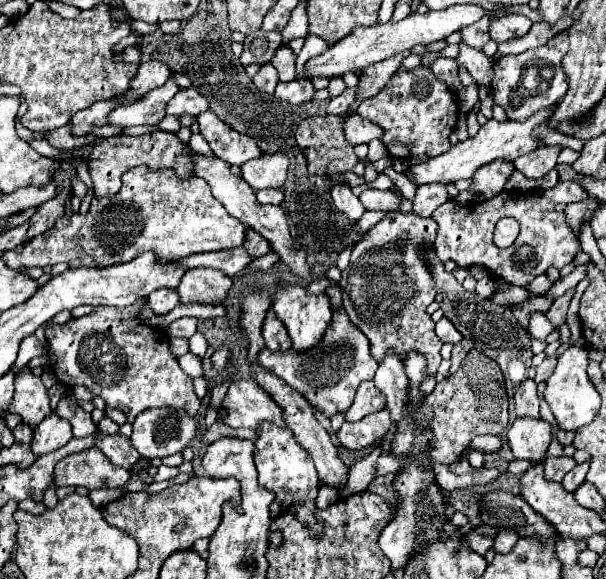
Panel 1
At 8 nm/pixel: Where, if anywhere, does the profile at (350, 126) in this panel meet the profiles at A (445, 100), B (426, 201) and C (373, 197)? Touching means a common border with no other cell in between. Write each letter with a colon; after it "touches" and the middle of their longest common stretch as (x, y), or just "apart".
A: touches (371, 122)
B: apart
C: apart

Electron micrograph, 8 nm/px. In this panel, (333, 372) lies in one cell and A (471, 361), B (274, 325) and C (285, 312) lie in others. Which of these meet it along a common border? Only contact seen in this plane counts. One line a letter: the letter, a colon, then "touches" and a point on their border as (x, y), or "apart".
A: apart
B: touches (276, 351)
C: touches (319, 343)

